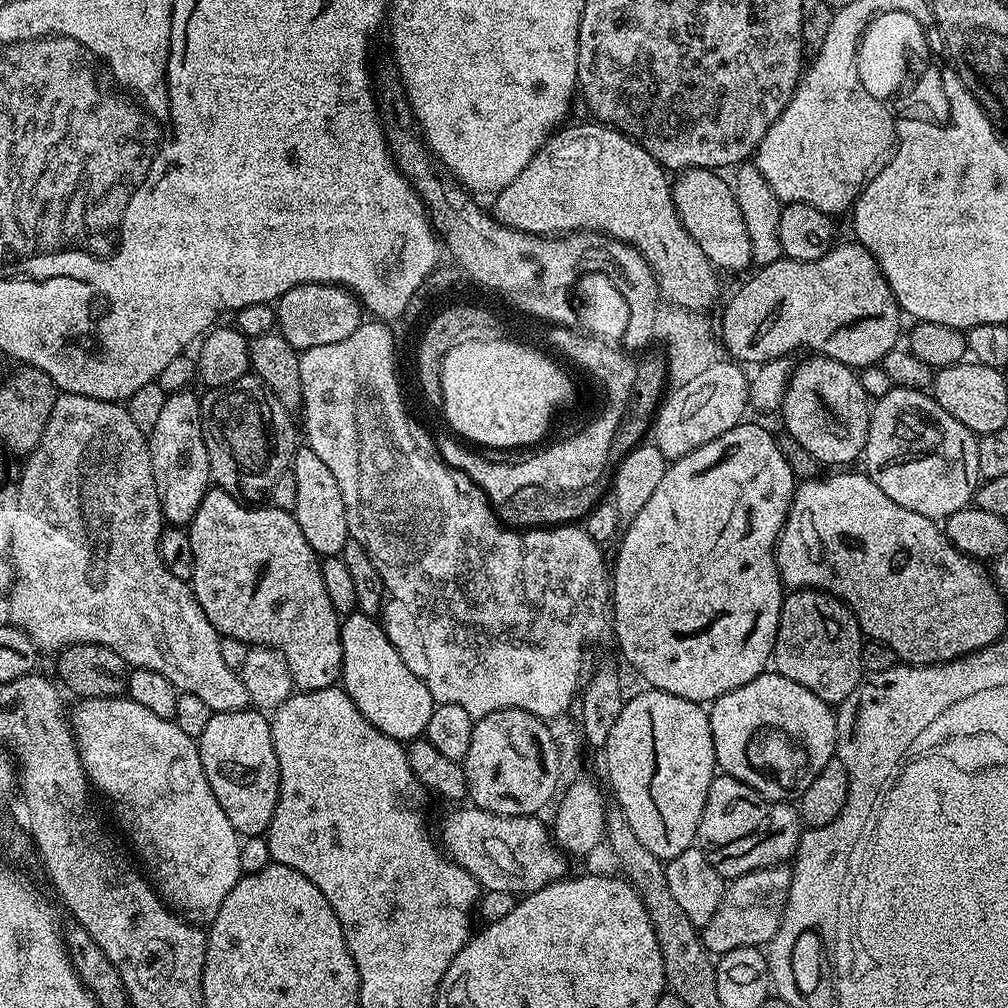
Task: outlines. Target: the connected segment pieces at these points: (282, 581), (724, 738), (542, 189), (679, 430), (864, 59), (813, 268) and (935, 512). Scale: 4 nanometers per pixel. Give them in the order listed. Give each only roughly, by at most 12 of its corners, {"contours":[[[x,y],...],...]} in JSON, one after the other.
{"contours":[[[209,487],[192,593],[221,637],[341,679],[341,613],[291,512]],[[781,672],[711,701],[719,771],[788,802],[836,755],[833,705]],[[569,123],[510,186],[495,223],[612,236],[669,305],[697,314],[718,269],[669,173],[621,129]],[[739,363],[701,367],[654,421],[665,460],[682,459],[749,411]],[[886,11],[864,31],[858,76],[887,101],[908,76],[925,27]],[[874,254],[753,271],[720,316],[733,361],[799,348],[847,368],[897,347],[902,313]],[[927,391],[873,403],[863,471],[937,522],[973,503],[977,433]]]}

